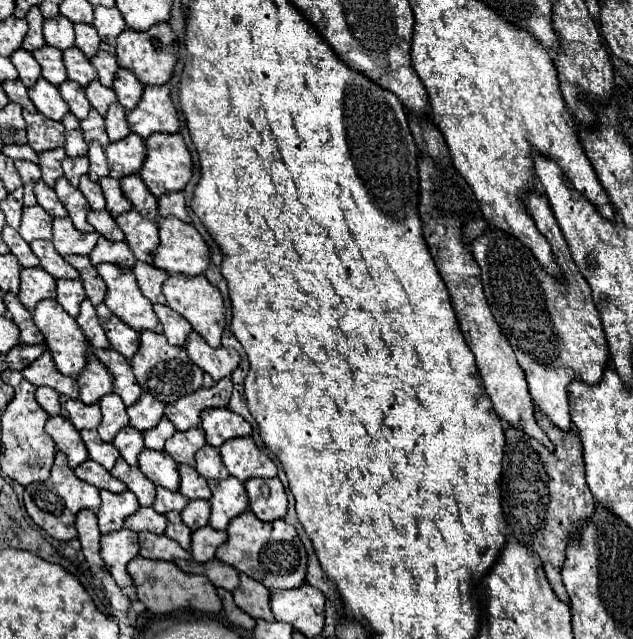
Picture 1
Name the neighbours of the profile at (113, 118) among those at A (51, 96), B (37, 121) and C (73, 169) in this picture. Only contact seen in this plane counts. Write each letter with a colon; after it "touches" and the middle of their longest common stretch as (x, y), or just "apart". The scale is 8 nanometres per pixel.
A: apart
B: apart
C: apart

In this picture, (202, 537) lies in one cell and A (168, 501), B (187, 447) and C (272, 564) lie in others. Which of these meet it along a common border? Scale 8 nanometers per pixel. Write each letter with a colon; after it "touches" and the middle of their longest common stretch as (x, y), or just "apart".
A: apart
B: apart
C: touches (221, 544)

